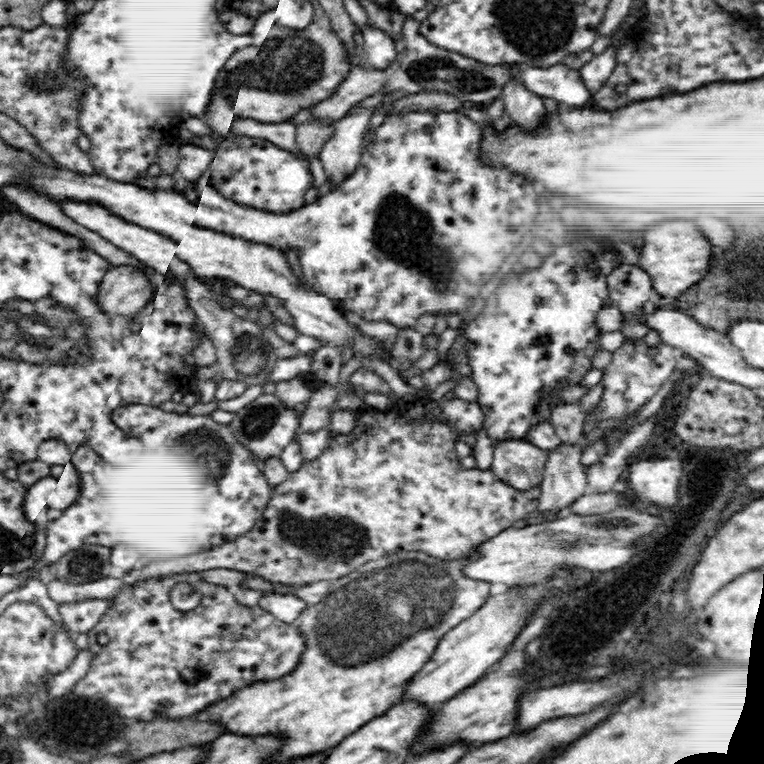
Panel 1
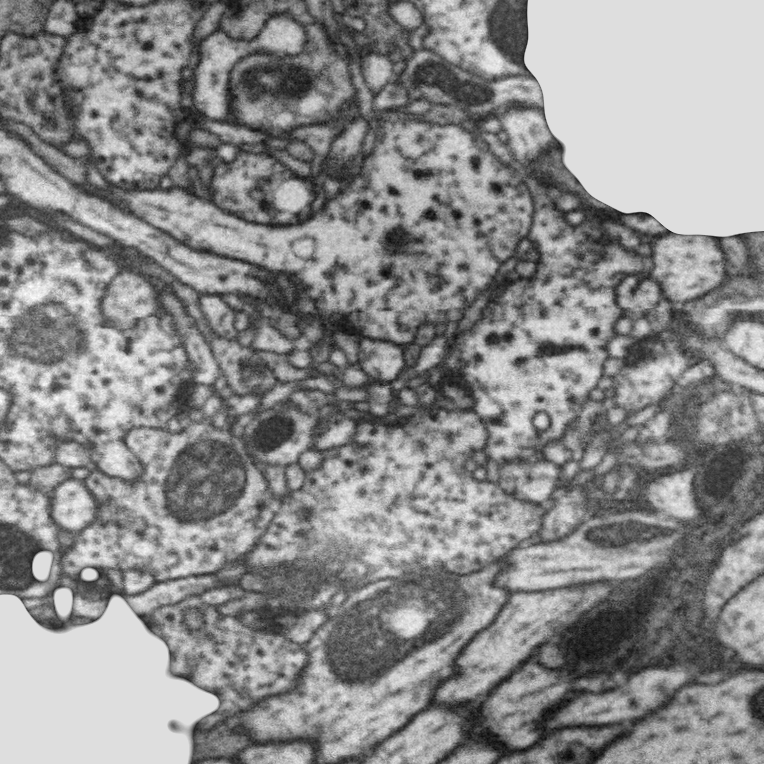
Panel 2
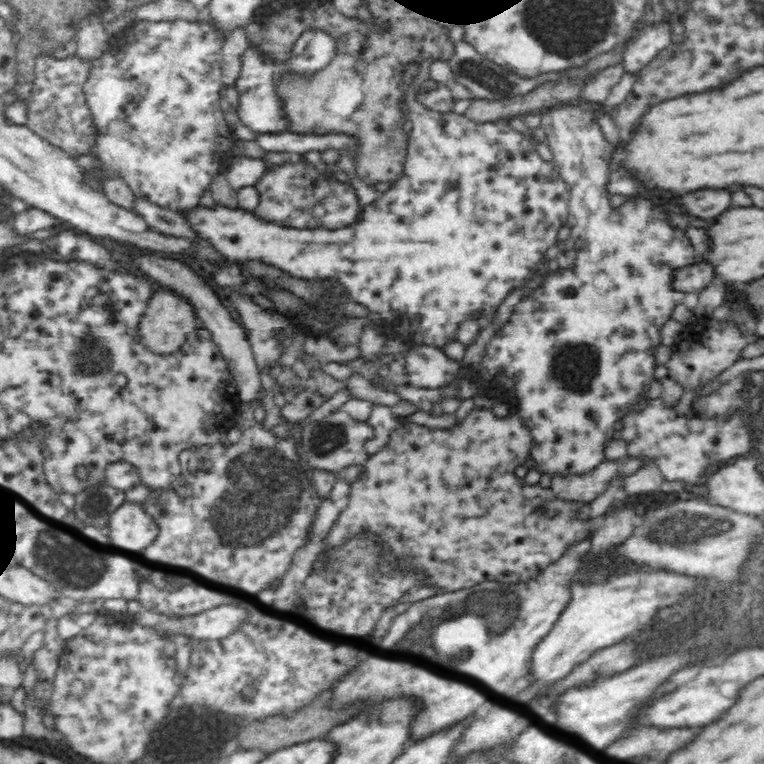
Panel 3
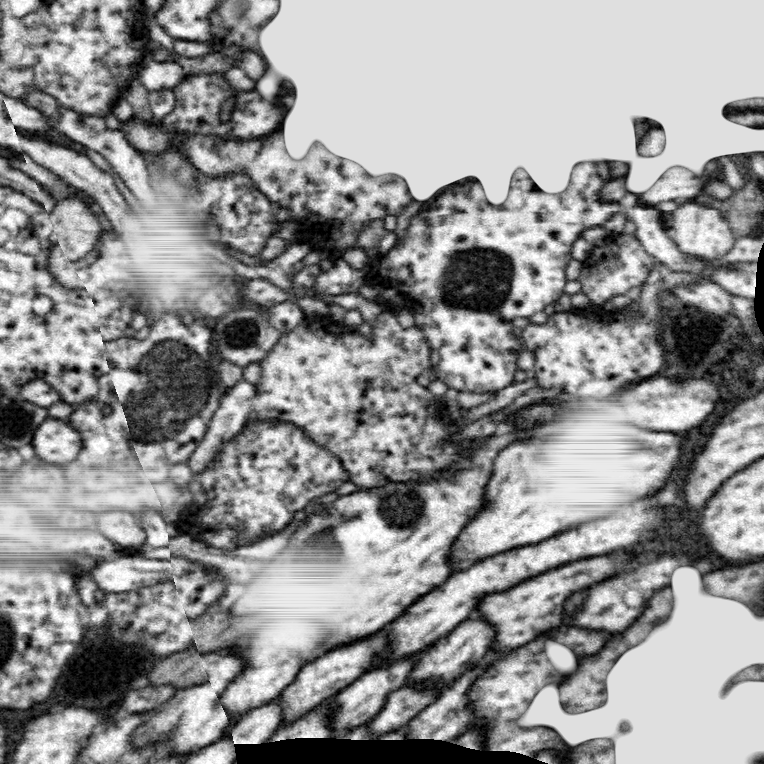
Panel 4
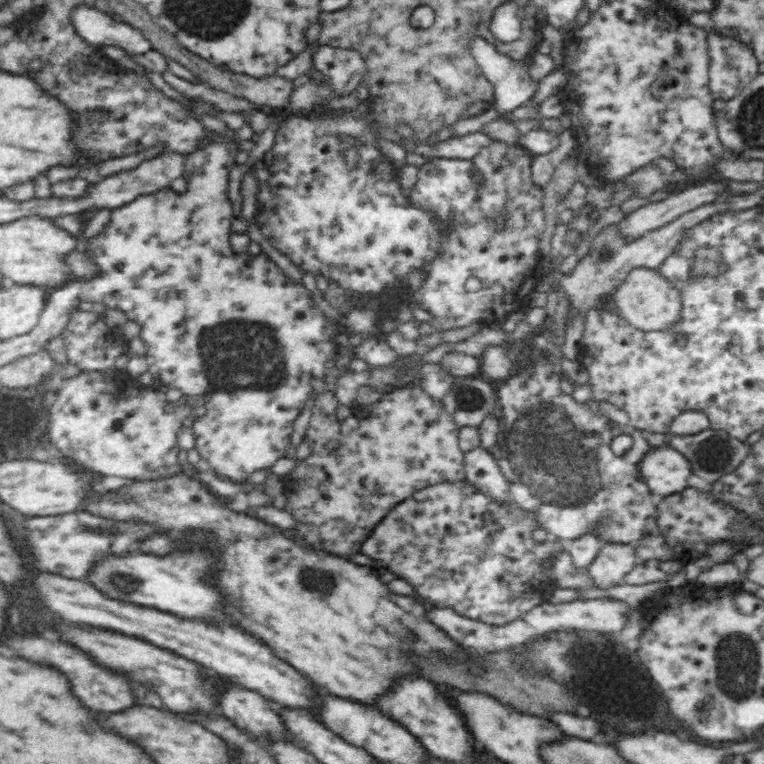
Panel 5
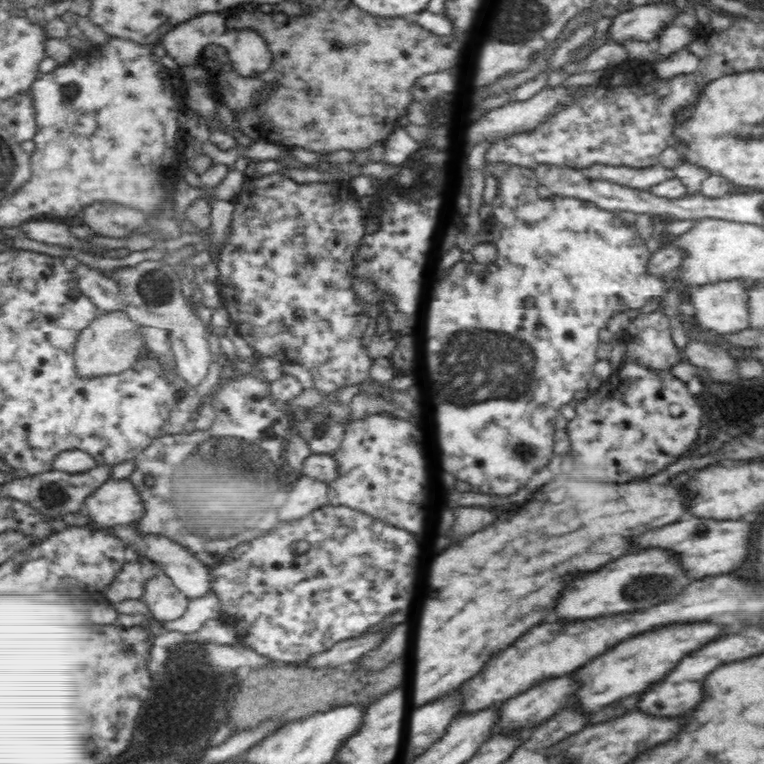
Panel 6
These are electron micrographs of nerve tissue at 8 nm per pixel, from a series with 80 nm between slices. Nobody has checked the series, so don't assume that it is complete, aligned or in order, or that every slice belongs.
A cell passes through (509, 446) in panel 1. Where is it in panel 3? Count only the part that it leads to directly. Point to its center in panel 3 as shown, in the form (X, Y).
(586, 488)

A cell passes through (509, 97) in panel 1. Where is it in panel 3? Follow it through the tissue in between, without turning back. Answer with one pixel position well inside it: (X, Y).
(582, 346)

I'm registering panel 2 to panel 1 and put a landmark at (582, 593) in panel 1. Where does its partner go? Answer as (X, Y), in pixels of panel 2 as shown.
(592, 601)

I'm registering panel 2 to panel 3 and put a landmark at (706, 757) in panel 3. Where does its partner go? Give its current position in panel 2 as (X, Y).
(646, 758)

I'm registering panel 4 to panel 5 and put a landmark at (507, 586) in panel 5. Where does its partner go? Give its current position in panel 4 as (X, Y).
(215, 521)

